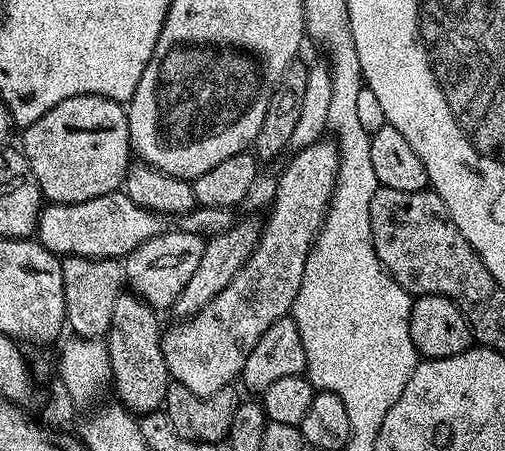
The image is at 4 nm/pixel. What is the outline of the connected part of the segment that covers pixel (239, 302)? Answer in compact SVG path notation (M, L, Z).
M322 138L316 144L292 153L293 161L277 180L273 209L261 229L261 243L239 274L203 310L182 319L174 328L166 327L161 338L163 358L170 377L187 386L194 394L210 396L215 390L230 387L240 377L249 349L263 338L263 330L279 318L290 315L303 282L303 266L313 237L325 220L329 199L339 170L339 154L332 139Z

